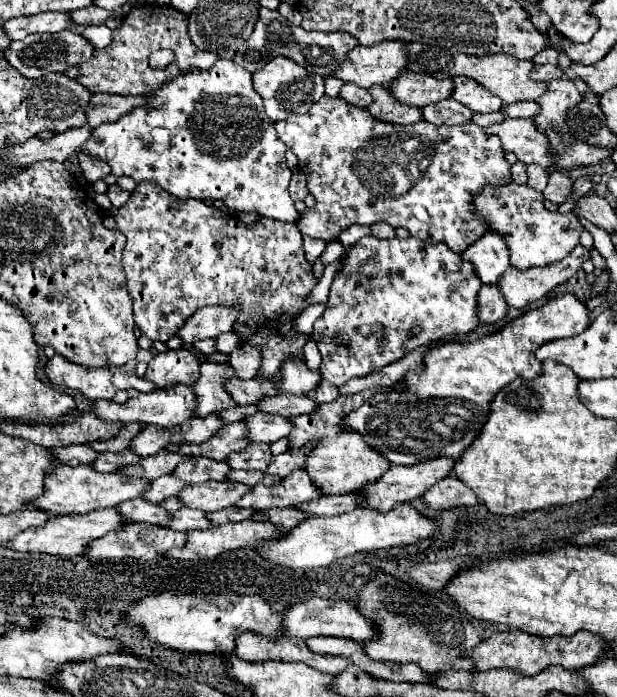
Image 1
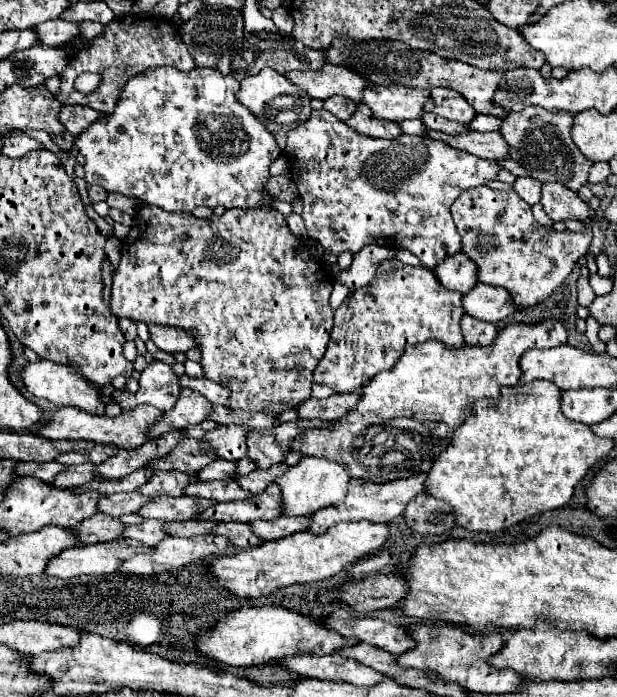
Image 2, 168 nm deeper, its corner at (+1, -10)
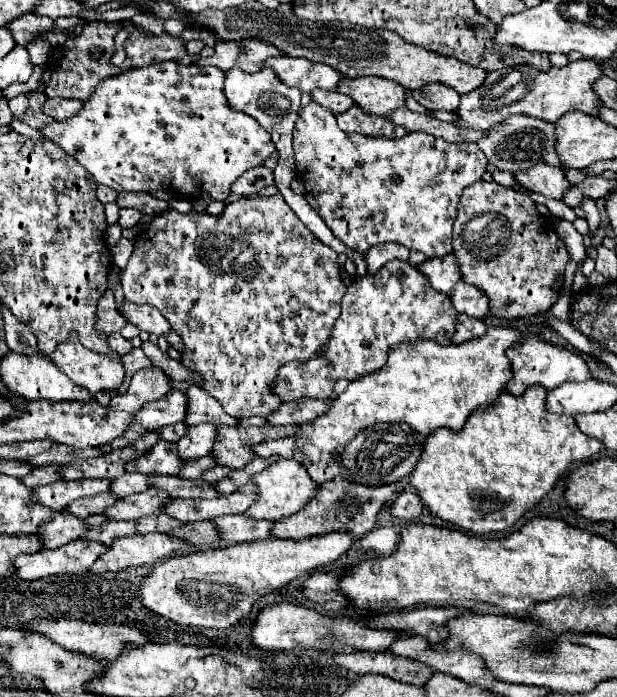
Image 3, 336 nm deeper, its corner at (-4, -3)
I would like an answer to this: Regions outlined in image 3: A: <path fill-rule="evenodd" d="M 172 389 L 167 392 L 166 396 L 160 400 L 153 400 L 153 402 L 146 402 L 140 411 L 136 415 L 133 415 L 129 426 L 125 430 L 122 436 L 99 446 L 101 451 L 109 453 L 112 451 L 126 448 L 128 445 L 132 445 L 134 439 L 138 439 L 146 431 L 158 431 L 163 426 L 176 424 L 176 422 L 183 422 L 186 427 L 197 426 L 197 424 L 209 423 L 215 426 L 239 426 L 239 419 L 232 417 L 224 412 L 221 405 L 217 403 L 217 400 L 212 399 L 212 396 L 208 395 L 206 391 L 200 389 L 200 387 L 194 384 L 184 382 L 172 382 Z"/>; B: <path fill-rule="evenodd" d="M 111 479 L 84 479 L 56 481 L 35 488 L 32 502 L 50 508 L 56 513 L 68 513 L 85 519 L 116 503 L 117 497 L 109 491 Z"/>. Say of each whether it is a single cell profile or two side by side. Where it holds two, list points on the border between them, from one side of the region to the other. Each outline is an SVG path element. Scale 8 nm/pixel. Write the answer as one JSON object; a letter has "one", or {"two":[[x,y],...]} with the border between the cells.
{"A":{"two":[[172,389],[179,389],[186,400],[183,421]]},"B":{"two":[[108,491],[101,491],[96,495],[74,499],[64,511]]}}

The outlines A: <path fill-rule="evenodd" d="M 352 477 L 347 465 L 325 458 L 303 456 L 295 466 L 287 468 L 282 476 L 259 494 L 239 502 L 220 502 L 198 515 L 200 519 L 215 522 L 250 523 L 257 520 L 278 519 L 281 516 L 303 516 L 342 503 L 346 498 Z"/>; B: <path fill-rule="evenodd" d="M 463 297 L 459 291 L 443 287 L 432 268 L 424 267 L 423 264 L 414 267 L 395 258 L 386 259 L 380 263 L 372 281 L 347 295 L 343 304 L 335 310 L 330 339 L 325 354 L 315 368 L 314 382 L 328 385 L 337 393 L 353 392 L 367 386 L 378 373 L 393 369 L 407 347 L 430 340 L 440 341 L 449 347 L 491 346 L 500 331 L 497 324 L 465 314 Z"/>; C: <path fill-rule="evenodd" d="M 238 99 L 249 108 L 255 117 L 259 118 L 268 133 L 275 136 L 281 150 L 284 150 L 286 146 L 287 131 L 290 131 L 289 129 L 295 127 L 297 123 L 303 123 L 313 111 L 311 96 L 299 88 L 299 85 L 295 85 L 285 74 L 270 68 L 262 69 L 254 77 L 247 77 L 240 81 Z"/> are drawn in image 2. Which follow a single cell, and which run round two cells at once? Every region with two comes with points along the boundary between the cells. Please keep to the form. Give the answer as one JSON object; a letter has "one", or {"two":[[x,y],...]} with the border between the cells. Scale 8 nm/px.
{"A":{"two":[[273,482],[279,488],[283,505],[282,513],[284,515]]},"B":{"two":[[466,314],[459,322],[466,344]]},"C":"one"}

